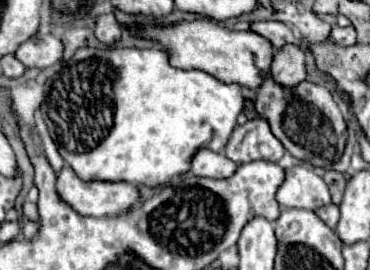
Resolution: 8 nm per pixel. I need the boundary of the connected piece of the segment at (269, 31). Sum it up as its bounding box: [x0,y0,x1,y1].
[252,22,308,50]

